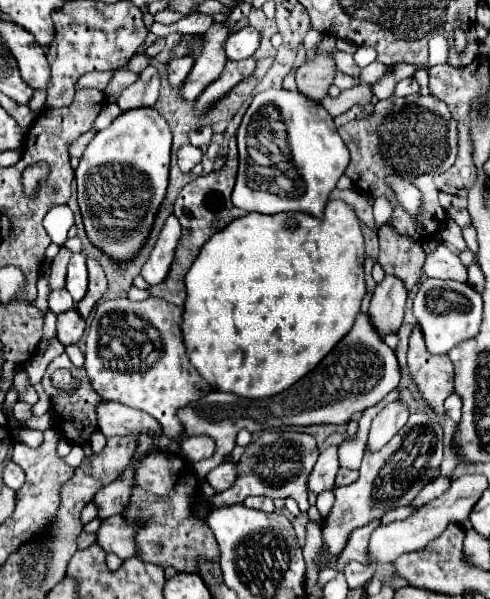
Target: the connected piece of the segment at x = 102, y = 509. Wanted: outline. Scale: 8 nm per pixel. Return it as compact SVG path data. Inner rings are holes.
M133 460L129 466L121 472L121 478L117 478L113 484L101 488L95 494L95 504L99 506L99 516L109 518L113 514L123 514L125 506L129 506L129 490L133 488Z

